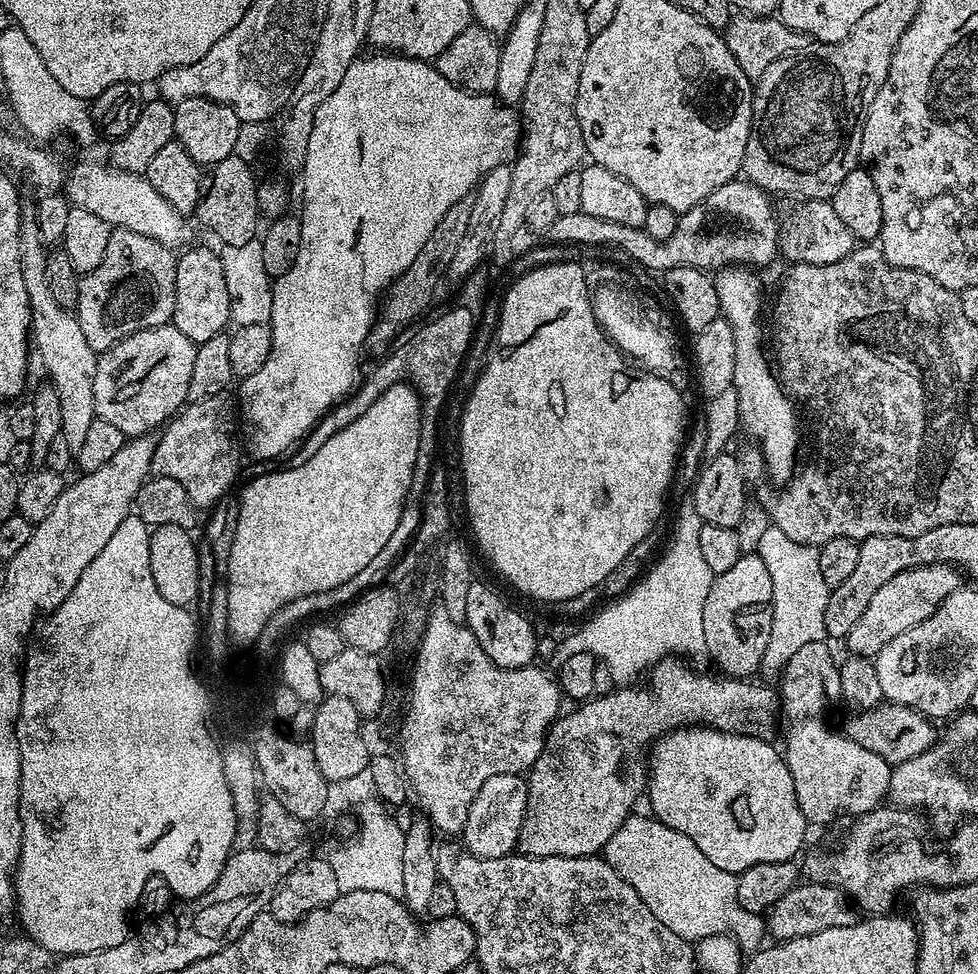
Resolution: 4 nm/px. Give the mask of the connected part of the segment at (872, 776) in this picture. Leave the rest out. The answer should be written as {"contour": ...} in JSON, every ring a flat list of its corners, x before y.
{"contour":[[824,640,806,643,803,650,796,655,794,666,785,669,783,688,780,688,782,718,784,723,786,722,784,757,791,777,794,778,795,797,798,798,799,809,802,810,805,820,814,826,832,822,842,815,854,818,879,807,888,796,889,780,892,777,892,766,888,761,874,754,872,750,866,750,841,731,835,731,824,720,821,713,823,708,828,708,836,702,838,704,843,697,839,663,834,660,827,644,829,643]]}

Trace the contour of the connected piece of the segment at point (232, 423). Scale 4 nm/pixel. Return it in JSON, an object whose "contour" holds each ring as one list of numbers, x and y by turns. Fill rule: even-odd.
{"contour":[[221,394,189,403,159,433,152,472,182,482,197,509,211,509,217,500,225,499,224,491,235,482,240,468,242,444,236,441,236,432,238,436,238,412,233,397,231,400,228,394]]}

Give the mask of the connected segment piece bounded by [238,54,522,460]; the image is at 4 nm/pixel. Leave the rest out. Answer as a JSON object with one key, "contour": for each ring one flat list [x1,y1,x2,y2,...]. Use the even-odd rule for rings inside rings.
{"contour":[[367,54,361,55,350,66,346,74,343,75,342,82,338,85,338,90,331,94,330,98,326,98,318,107,316,115,314,115,314,128,310,130,309,145,306,147,305,160,302,167,302,174,304,174,304,205,298,209,298,215,300,217,300,225,302,226,302,242,298,246,298,258,294,258,294,266,290,266,290,270,286,274,275,277,272,285,272,319,270,321,270,327,272,330,272,345,270,346,270,358,266,358,266,362,262,362,262,366,259,370,254,370,254,374,243,377,242,383,244,384,240,388,240,400,238,396,238,412,242,417,242,432,248,435,248,444,246,440,246,452,252,456,257,456,260,460,272,460,275,456,278,458,283,457,285,453,289,451,293,446,299,445,301,441,308,435,308,433,316,427,321,417,329,411,333,406,340,403,353,391,356,380,356,363,362,359,362,349,364,348,364,340,367,338,368,332,370,332,373,324,378,319,378,301,385,295,386,290,392,283,406,270,414,258,418,257,418,252,422,246,426,243,426,238,430,237,430,234,434,231,434,226,437,225,442,219,442,214,453,206,454,202,458,202,459,199,464,199,468,195,471,195,479,185,480,179,482,179,490,170,494,170,494,166,502,166,503,164,511,164,516,159,517,152,522,147,522,120,518,115,515,107,501,104,497,101,495,95,481,94,478,92,468,92,464,88,458,87,454,82,450,82,446,78,442,78,442,74,438,74,435,63,427,60,411,60,408,56,403,54,372,54,376,56,367,56]]}

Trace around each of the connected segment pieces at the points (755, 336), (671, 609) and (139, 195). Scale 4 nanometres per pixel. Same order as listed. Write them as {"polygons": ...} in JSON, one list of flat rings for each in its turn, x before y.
{"polygons":[[[729,266,719,269,714,279,718,290,718,302,723,319,730,322,734,330,734,378,732,388,737,391,738,414,740,415,739,427,753,436,755,447,759,448,764,456,764,467,767,479,773,480,776,486,783,486,792,479,792,473,798,467,796,451,800,448,800,432,796,429,796,416,798,420,798,408,784,391,780,377,774,371,773,365,764,357,764,348,760,345,760,303,764,296,760,293,760,280,755,276,753,269,748,266]],[[685,506,676,516,672,545,665,550,664,557,656,565,653,563,623,595,616,598,621,600,608,605,605,603,591,617,592,621,581,623,580,627,584,632,576,628,580,636,569,631,568,635,572,640,568,638,568,644,564,644,564,648,582,648,595,656,597,661,608,664,612,679,616,682,635,681,632,679,639,668,647,669,673,654,688,657,695,652,703,653,703,610,698,606,696,588,705,587,710,573,706,562,702,562,702,550,698,550,701,523,696,509]],[[105,164,73,166,68,176,68,196,75,207,90,210,107,224,146,234,146,238,154,238,173,250,191,241,188,239,192,236,192,228,184,221,187,220,185,213,174,210,143,175]]]}

